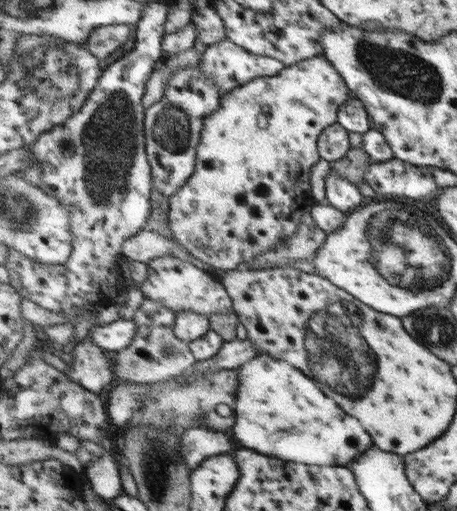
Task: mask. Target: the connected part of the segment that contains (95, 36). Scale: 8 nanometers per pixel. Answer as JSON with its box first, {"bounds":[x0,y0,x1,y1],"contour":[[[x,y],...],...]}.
{"bounds":[85,25,131,62],"contour":[[[126,25],[102,26],[93,30],[85,48],[90,54],[107,62],[117,48],[121,48],[131,36],[131,28]]]}

